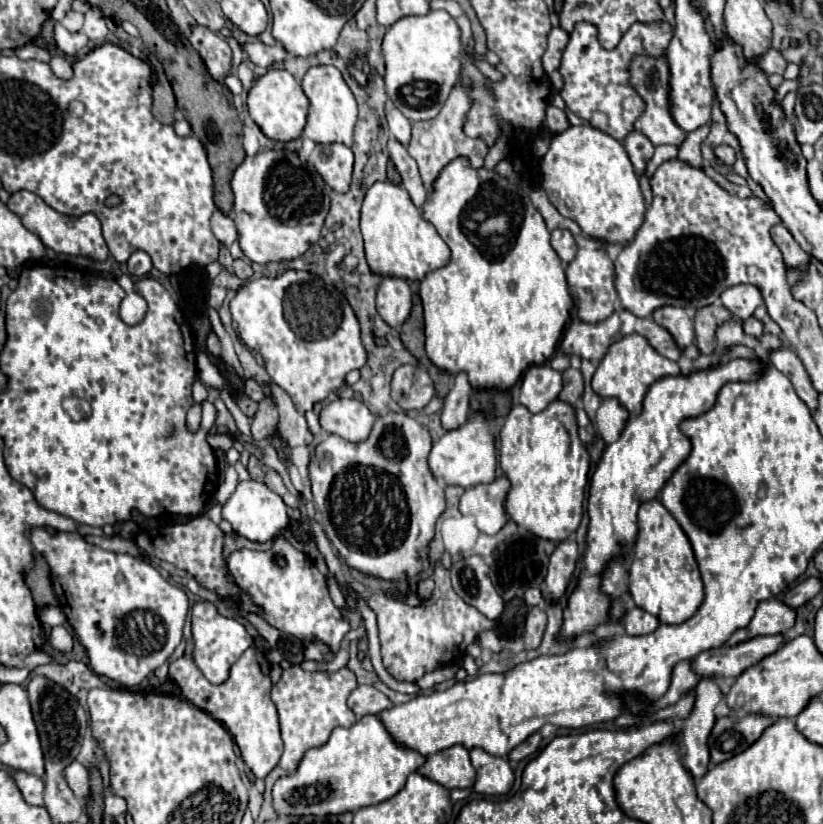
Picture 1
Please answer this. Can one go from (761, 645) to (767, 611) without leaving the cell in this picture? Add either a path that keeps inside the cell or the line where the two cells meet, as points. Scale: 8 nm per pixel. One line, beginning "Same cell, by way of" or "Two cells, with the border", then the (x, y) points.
Two cells, with the border (727, 643), (730, 646), (735, 646), (740, 642), (745, 642), (746, 640), (750, 640), (750, 638), (755, 638), (756, 636), (783, 633)

